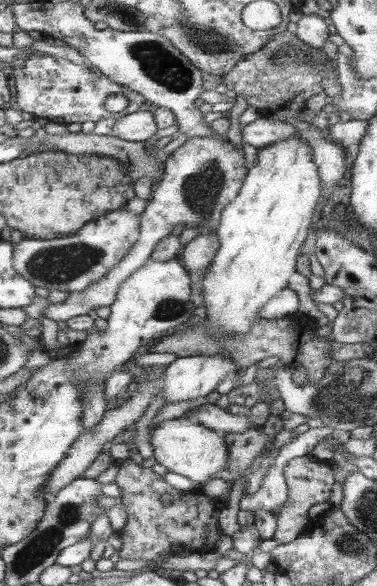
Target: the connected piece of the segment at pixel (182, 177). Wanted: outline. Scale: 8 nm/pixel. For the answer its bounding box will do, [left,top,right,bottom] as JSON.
[44,137,249,322]

